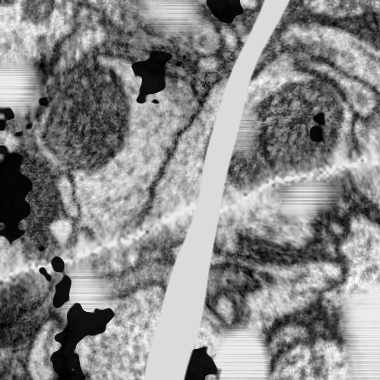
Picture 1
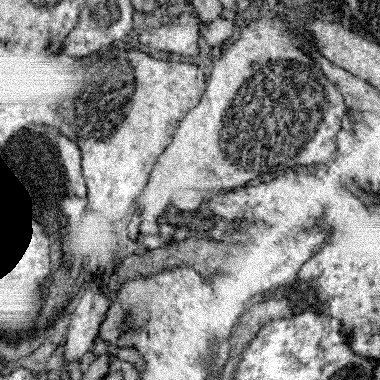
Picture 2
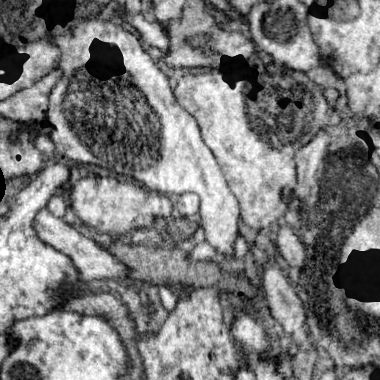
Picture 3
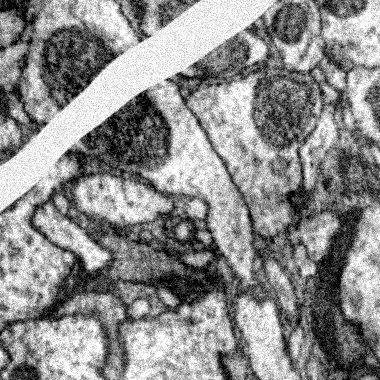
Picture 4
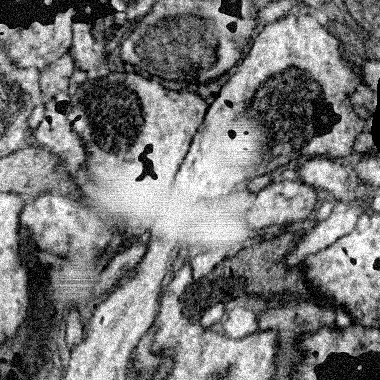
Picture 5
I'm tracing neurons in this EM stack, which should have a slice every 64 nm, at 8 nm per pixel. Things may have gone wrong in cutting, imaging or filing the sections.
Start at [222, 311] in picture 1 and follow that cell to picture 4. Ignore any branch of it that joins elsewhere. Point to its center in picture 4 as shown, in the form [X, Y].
[167, 297]

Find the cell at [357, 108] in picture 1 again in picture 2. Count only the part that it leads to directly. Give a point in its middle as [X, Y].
[359, 96]

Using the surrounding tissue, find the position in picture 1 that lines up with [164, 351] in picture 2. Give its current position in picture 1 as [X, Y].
[125, 375]

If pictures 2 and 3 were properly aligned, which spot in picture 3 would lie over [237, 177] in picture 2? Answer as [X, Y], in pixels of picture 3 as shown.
[152, 176]

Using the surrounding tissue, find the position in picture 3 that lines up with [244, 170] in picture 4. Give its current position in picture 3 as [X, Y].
[232, 165]

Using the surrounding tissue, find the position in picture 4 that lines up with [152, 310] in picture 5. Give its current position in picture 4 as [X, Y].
[232, 301]

